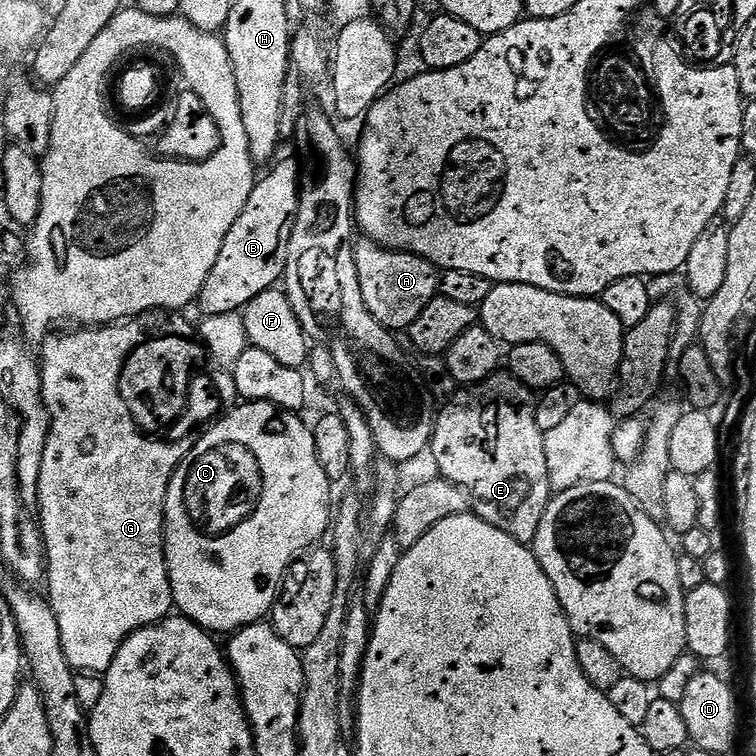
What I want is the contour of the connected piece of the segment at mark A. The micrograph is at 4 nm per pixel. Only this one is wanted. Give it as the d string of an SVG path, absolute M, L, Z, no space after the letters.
M360 238L355 241L354 251L358 266L358 282L362 286L362 298L383 328L400 334L409 328L426 310L426 306L438 294L438 268L431 260L412 252L401 252L373 240Z

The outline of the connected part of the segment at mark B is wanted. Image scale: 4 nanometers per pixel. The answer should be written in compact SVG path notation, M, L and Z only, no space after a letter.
M292 160L275 164L267 169L269 172L265 176L263 173L257 179L250 198L246 198L246 206L242 214L238 214L238 222L230 226L226 234L226 242L222 242L222 250L218 250L218 262L214 262L214 270L210 270L198 297L198 305L200 304L204 316L240 312L254 298L258 298L258 294L277 287L284 279L286 250L290 246L290 230L294 230L294 218L300 201L302 171L300 172L299 166Z

